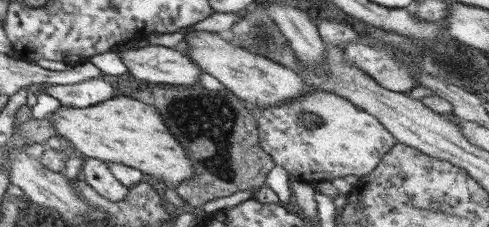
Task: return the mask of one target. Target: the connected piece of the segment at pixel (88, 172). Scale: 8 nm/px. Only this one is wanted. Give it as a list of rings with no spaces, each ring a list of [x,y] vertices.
[[[83,159],[81,177],[99,196],[117,202],[125,196],[127,187],[113,178],[107,164],[99,159]]]

